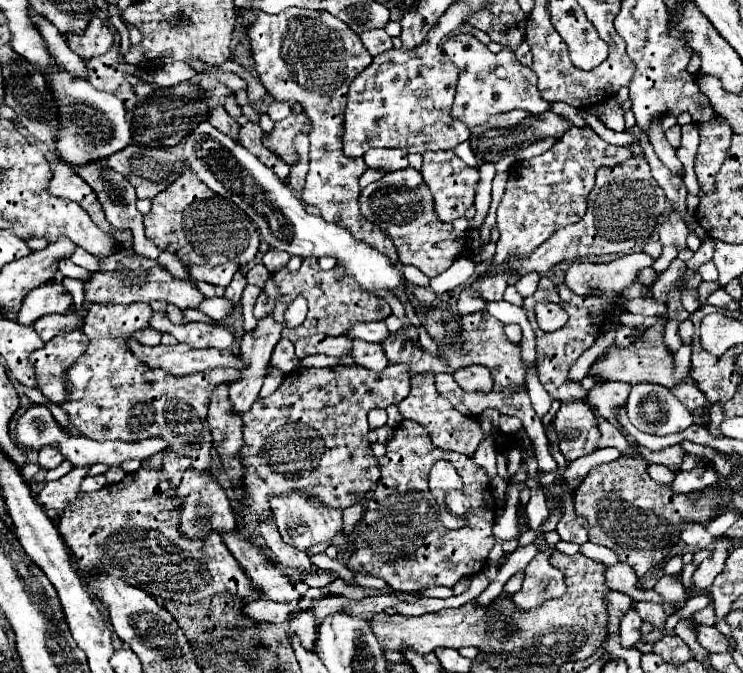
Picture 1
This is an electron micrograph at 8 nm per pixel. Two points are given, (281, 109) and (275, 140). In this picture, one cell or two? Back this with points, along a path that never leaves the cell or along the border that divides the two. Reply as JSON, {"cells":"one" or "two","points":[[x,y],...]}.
{"cells":"two","points":[[275,122],[281,121],[282,119],[285,119],[286,117],[289,117],[291,114],[293,114]]}

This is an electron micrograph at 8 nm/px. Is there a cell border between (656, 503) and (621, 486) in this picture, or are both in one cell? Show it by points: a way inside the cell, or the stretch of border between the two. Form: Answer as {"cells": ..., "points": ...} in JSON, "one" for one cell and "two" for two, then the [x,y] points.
{"cells":"one","points":[[657,502]]}

